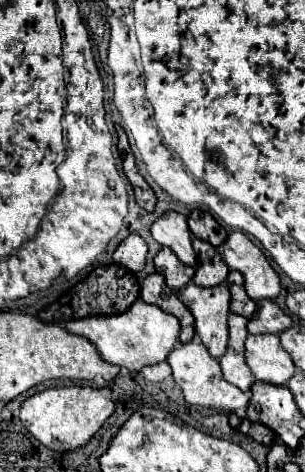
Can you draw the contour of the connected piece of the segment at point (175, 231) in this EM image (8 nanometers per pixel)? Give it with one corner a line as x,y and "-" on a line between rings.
165,212
159,220
153,222
153,238
175,252
175,256
187,264
197,266
197,256
191,248
191,230
187,226
187,218
179,212

